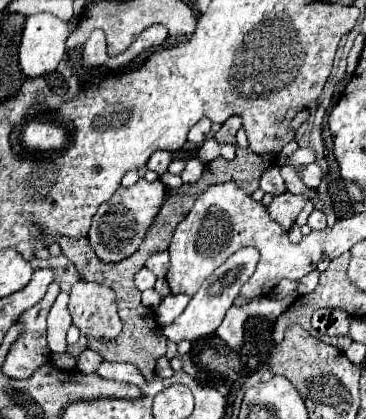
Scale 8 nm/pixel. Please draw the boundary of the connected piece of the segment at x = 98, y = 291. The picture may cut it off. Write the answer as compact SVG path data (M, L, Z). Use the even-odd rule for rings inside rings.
M79 279L71 287L69 311L73 325L87 337L113 339L121 333L121 319L117 315L115 293L99 283Z

